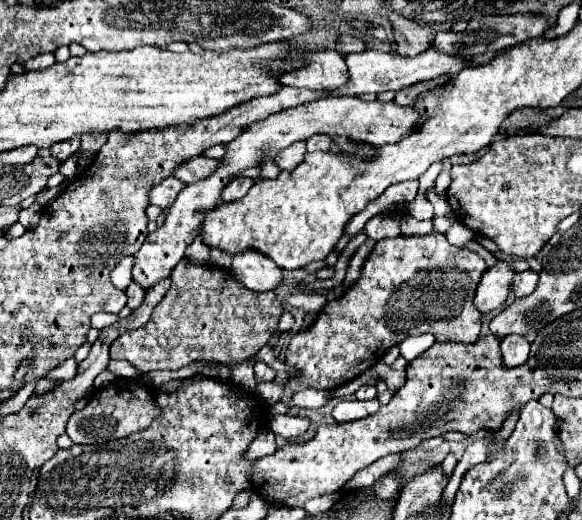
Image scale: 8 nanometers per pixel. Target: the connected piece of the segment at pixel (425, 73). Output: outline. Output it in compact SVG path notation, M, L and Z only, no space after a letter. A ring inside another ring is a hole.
M429 48L427 52L419 54L419 56L413 56L413 58L403 58L399 54L385 54L385 52L379 52L379 50L365 50L361 54L347 54L345 56L345 62L349 66L349 84L339 88L339 92L333 92L335 96L361 96L365 92L383 92L383 90L401 90L401 88L407 88L407 86L413 86L417 82L427 82L427 80L433 80L433 78L439 78L443 74L449 74L449 76L457 76L463 68L467 68L467 60L461 58L461 56L449 56L449 54L443 54L435 48Z

